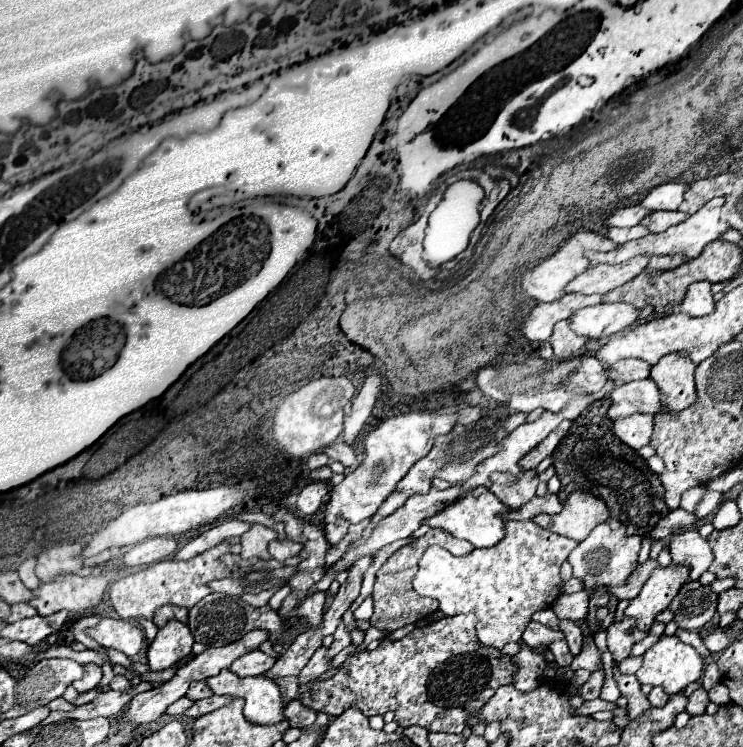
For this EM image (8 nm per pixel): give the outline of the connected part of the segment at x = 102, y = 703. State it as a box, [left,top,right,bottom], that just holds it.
[35,681,153,731]

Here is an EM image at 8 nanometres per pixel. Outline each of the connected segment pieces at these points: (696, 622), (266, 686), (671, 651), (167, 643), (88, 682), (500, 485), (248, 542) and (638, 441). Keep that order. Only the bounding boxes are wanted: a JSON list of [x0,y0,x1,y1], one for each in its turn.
[[669,581,719,631],[207,669,285,725],[635,635,703,695],[147,621,193,671],[73,663,101,693],[491,471,537,509],[241,525,277,559],[613,415,653,449]]

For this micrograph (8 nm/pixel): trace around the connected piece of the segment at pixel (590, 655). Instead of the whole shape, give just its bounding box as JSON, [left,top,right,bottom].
[571,621,601,671]

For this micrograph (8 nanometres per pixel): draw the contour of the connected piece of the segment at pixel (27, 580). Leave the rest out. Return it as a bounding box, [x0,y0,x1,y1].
[19,557,41,589]

